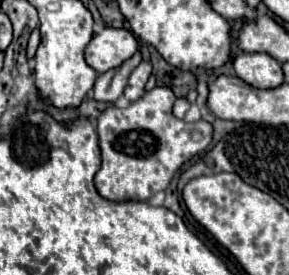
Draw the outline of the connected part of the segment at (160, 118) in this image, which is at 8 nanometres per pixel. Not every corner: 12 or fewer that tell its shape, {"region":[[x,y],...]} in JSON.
{"region":[[154,87],[98,117],[108,201],[148,201],[212,141]]}

